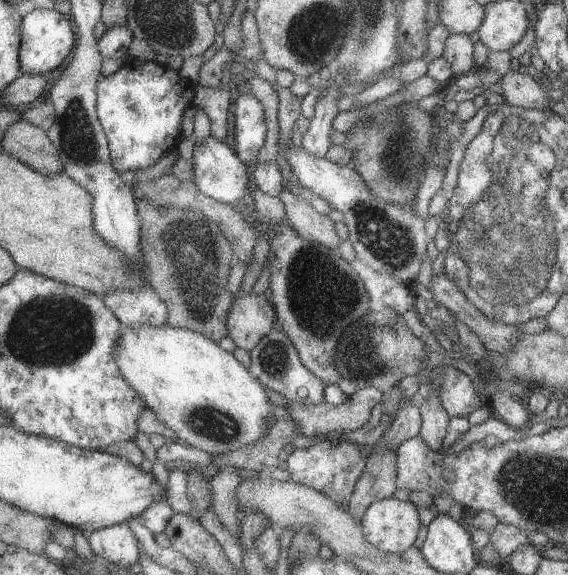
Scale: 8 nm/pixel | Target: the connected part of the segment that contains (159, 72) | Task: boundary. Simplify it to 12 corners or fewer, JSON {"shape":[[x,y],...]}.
{"shape":[[126,56],[96,84],[118,173],[177,151],[194,86]]}

